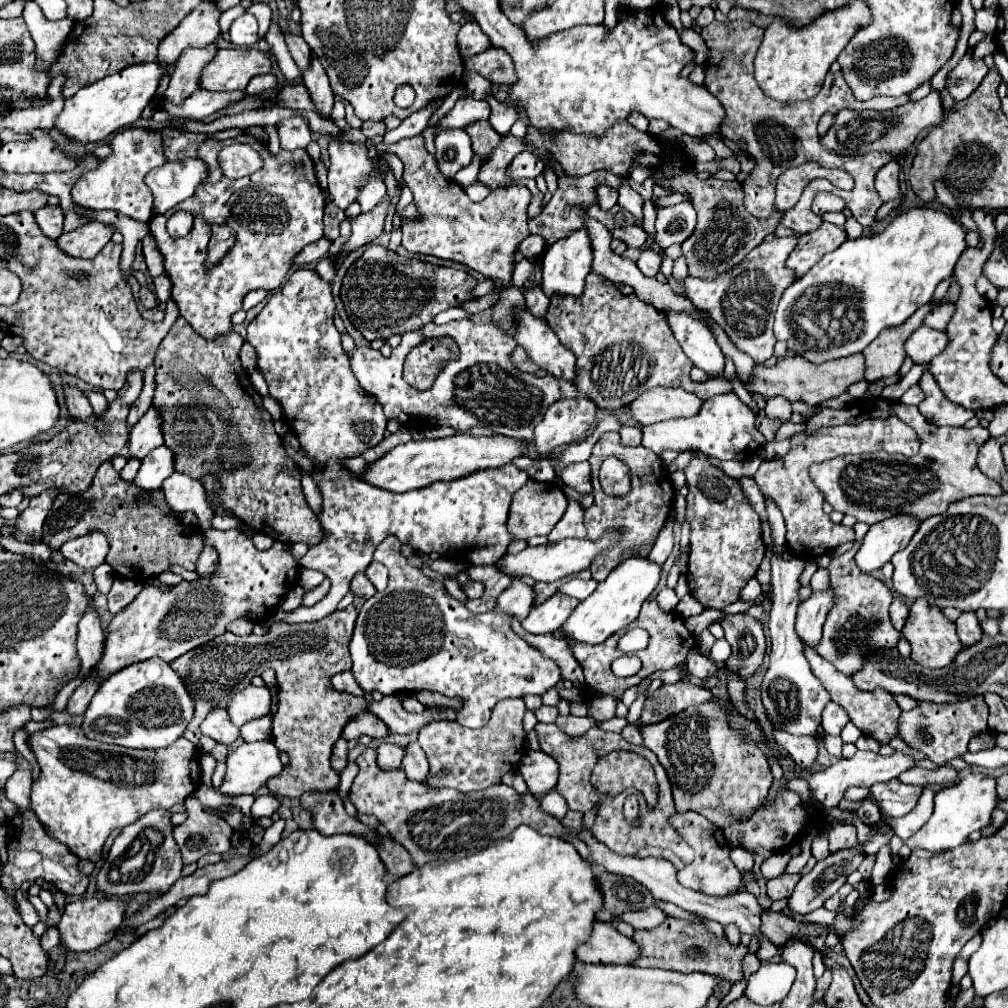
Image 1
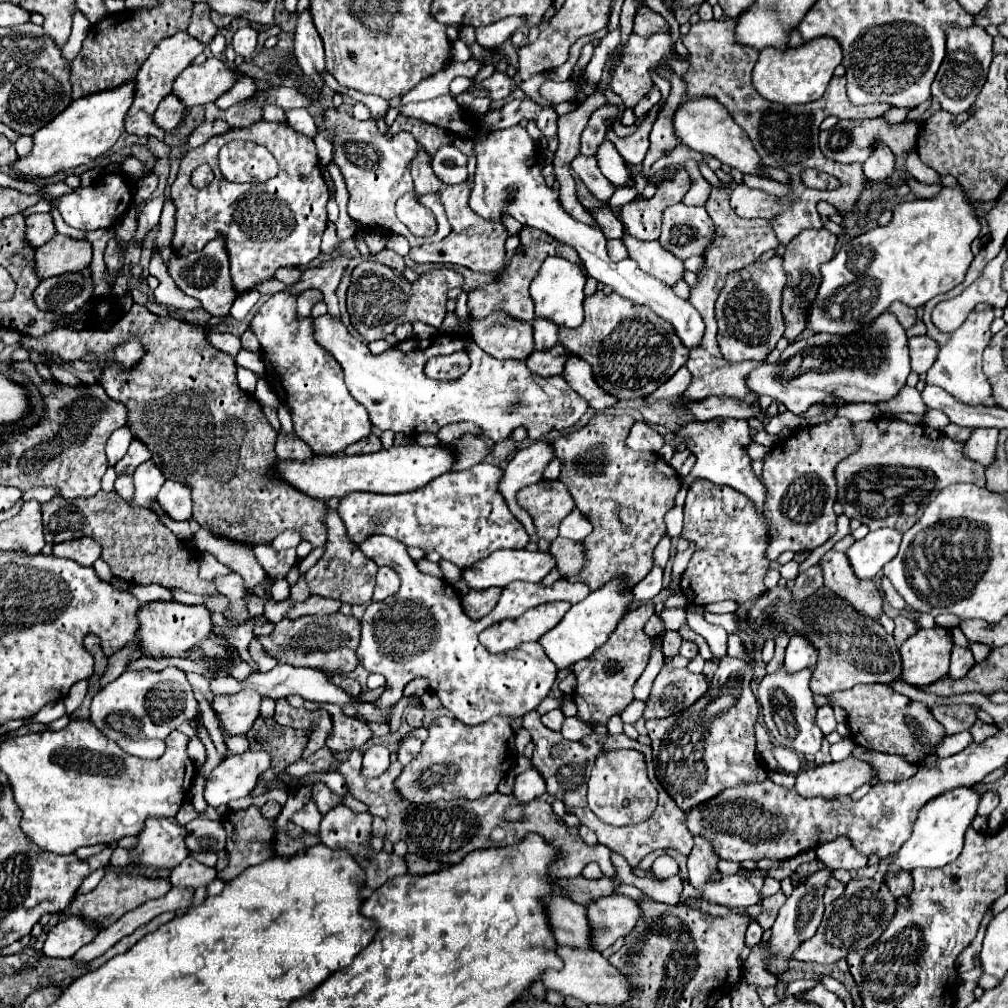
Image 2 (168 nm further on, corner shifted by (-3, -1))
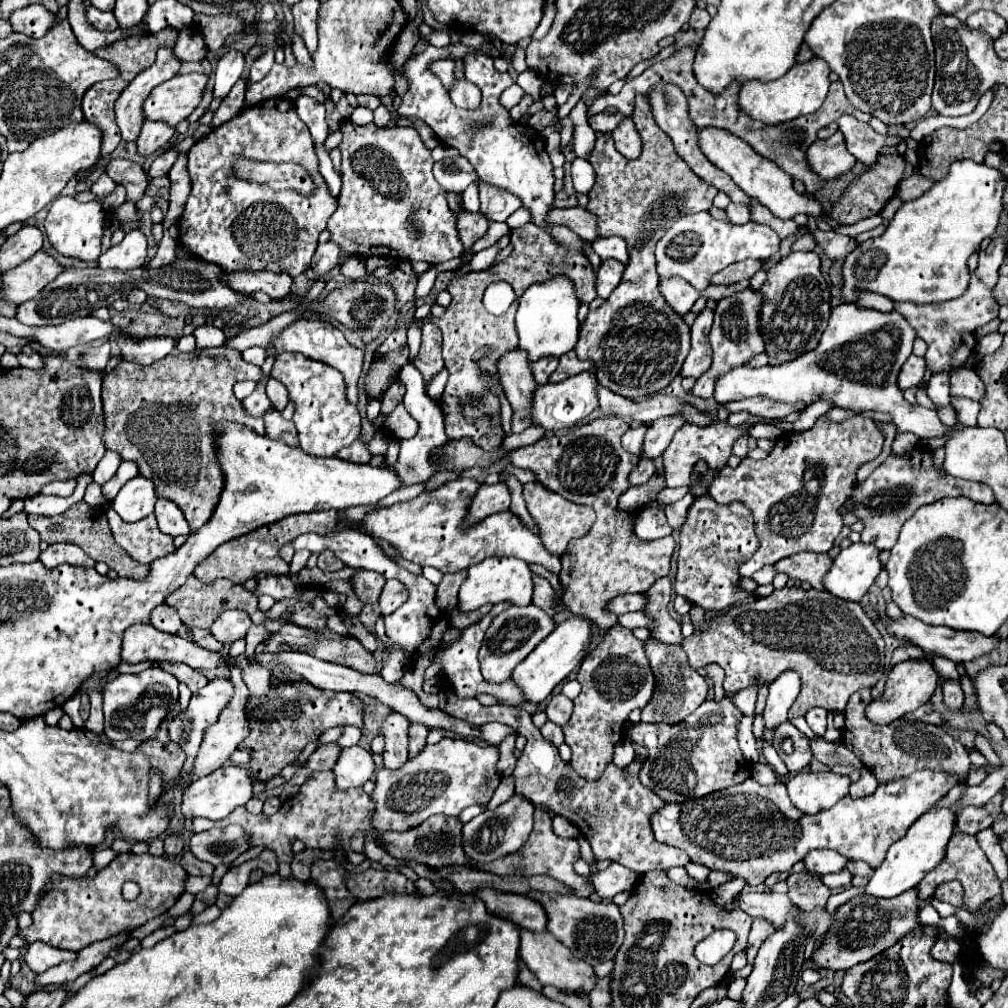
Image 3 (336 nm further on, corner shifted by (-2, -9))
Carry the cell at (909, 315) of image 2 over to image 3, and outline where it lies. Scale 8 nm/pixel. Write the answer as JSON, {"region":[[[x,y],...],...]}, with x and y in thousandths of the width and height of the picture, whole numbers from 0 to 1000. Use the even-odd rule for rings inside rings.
{"region":[[[855,292],[855,306],[867,306],[873,310],[885,310],[887,308],[887,300],[883,296],[871,294],[871,292]]]}

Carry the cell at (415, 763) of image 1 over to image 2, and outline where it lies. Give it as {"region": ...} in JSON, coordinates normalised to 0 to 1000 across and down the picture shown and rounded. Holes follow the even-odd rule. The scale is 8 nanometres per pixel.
{"region":[[[404,730],[404,732],[396,738],[396,742],[394,742],[394,754],[396,754],[400,760],[406,758],[406,756],[412,752],[412,748],[416,748],[416,742],[418,742],[418,734],[412,732],[412,730]]]}

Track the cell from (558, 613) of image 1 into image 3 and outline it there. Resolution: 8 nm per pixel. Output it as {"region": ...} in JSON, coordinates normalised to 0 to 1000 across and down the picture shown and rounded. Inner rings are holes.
{"region":[[[524,599],[524,601],[508,601],[506,605],[492,611],[482,625],[482,633],[476,643],[476,655],[478,655],[478,669],[484,677],[498,677],[502,675],[508,665],[550,625],[552,617],[548,611],[544,611],[538,603]]]}

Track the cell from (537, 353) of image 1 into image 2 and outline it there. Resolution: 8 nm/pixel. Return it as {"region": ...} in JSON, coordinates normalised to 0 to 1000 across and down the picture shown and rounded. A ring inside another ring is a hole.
{"region":[[[566,353],[561,361],[561,371],[559,375],[563,379],[566,379],[566,385],[576,391],[586,405],[590,407],[602,407],[606,403],[610,403],[614,399],[614,395],[602,391],[588,375],[588,369],[586,369],[586,361],[584,359],[578,359],[576,355],[572,353]]]}

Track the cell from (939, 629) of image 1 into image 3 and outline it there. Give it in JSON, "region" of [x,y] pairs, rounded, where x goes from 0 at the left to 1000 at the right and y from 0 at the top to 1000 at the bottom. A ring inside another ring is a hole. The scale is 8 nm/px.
{"region":[[[899,655],[895,659],[889,659],[883,669],[881,669],[881,677],[879,677],[879,687],[875,688],[875,692],[867,694],[861,704],[859,704],[859,710],[865,714],[865,716],[871,716],[871,718],[879,718],[883,714],[889,714],[889,712],[895,712],[897,708],[903,708],[907,706],[909,702],[913,702],[917,696],[923,694],[923,690],[927,688],[929,685],[929,679],[931,679],[931,669],[925,661],[923,655]]]}

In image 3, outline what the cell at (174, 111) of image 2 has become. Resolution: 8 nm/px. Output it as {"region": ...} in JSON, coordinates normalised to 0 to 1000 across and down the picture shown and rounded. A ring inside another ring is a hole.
{"region":[[[143,121],[137,141],[135,141],[137,151],[141,155],[147,155],[147,153],[155,151],[157,147],[165,145],[171,135],[173,135],[173,127],[167,125],[165,121]]]}

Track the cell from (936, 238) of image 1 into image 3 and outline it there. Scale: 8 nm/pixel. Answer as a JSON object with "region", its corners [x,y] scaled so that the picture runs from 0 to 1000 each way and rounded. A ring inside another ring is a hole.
{"region":[[[964,159],[942,165],[937,179],[929,181],[917,194],[897,200],[879,230],[849,244],[835,262],[835,296],[847,300],[855,288],[885,294],[887,300],[925,302],[952,296],[960,282],[960,256],[972,240],[990,224],[994,210],[996,177],[990,169]],[[859,280],[869,280],[865,286]]]}

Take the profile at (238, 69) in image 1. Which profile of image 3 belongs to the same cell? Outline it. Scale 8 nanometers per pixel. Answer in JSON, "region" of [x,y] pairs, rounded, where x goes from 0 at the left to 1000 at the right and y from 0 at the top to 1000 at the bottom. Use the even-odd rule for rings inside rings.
{"region":[[[177,73],[153,87],[149,97],[143,101],[145,119],[161,119],[175,125],[187,117],[200,101],[204,89],[204,73]]]}

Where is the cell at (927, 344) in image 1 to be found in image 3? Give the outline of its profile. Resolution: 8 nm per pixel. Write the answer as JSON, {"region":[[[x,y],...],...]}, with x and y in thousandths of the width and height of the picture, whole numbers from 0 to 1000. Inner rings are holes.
{"region":[[[903,353],[899,357],[899,363],[895,365],[895,371],[891,373],[891,383],[895,383],[895,387],[911,383],[915,379],[915,373],[919,369],[919,359],[913,353]]]}

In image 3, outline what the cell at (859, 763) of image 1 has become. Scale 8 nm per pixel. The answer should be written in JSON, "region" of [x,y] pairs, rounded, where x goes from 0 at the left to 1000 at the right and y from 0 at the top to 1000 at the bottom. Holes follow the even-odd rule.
{"region":[[[792,766],[780,776],[786,798],[798,808],[812,808],[841,790],[843,772],[829,766]]]}

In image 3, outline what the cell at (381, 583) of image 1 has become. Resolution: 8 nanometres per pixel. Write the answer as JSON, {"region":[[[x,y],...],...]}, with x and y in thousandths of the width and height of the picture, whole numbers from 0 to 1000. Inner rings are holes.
{"region":[[[383,575],[381,583],[379,583],[379,589],[375,593],[375,603],[377,603],[377,609],[383,611],[383,609],[389,609],[395,601],[399,601],[405,593],[405,585],[401,583],[399,577],[395,575]]]}

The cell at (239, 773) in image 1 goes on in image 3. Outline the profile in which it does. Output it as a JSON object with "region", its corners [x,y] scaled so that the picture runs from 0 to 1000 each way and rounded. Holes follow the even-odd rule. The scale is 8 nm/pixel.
{"region":[[[220,760],[212,764],[210,768],[196,772],[187,780],[181,794],[181,808],[183,812],[208,812],[208,813],[220,813],[224,812],[232,802],[242,800],[250,792],[250,772],[244,762],[240,760]]]}

